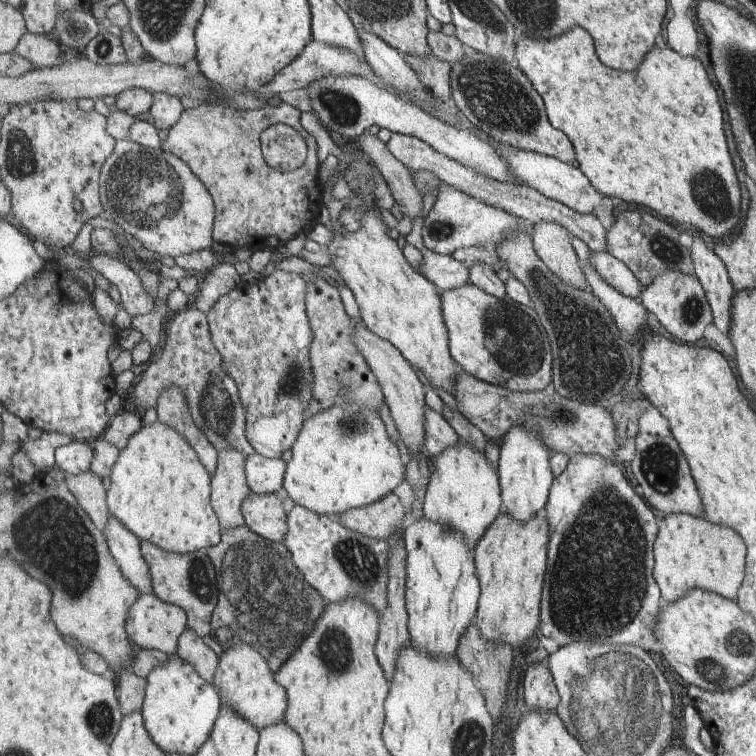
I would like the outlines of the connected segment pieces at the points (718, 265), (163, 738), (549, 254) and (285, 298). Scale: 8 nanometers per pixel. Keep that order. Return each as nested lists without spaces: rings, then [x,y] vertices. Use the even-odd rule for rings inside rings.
[[[692,231],[693,237],[689,248],[695,268],[693,275],[700,281],[701,288],[704,289],[704,295],[707,297],[709,308],[713,313],[712,323],[719,332],[728,337],[728,330],[731,328],[731,304],[733,296],[735,296],[735,289],[728,279],[727,269],[724,267],[724,263],[720,257],[707,248],[705,242],[699,236],[694,235],[695,233]]]
[[[178,654],[156,666],[148,676],[142,706],[145,726],[153,740],[166,752],[197,755],[220,718],[221,694],[197,669]]]
[[[538,221],[532,235],[543,262],[567,284],[585,290],[588,280],[572,241],[573,234],[558,222]]]
[[[275,270],[273,274],[269,275],[267,278],[261,279],[258,284],[250,286],[247,283],[244,283],[229,294],[222,296],[217,301],[217,304],[208,312],[210,331],[212,332],[214,343],[224,357],[225,366],[228,368],[231,376],[236,380],[236,384],[239,386],[240,399],[244,406],[244,411],[247,413],[247,434],[249,442],[256,448],[257,453],[270,459],[281,458],[281,454],[287,452],[287,450],[289,450],[289,448],[291,449],[296,443],[304,423],[307,420],[305,411],[307,410],[310,400],[313,398],[315,375],[312,365],[311,351],[314,341],[314,332],[309,320],[306,298],[307,284],[304,281],[303,275]]]

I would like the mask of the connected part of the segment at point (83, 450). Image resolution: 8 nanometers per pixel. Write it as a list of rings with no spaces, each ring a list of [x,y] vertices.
[[[74,440],[56,450],[56,462],[60,468],[73,475],[87,472],[95,456],[92,442]]]

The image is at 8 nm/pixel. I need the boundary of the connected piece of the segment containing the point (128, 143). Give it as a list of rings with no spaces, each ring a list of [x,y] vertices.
[[[130,138],[118,140],[100,178],[104,215],[157,257],[211,250],[217,209],[213,195],[193,169],[163,148],[143,146]]]

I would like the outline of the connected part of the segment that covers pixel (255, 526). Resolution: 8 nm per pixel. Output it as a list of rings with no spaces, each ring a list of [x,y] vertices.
[[[253,493],[244,500],[242,507],[246,524],[253,532],[260,534],[265,539],[276,543],[283,543],[288,534],[288,514],[283,508],[283,498],[276,493]]]

